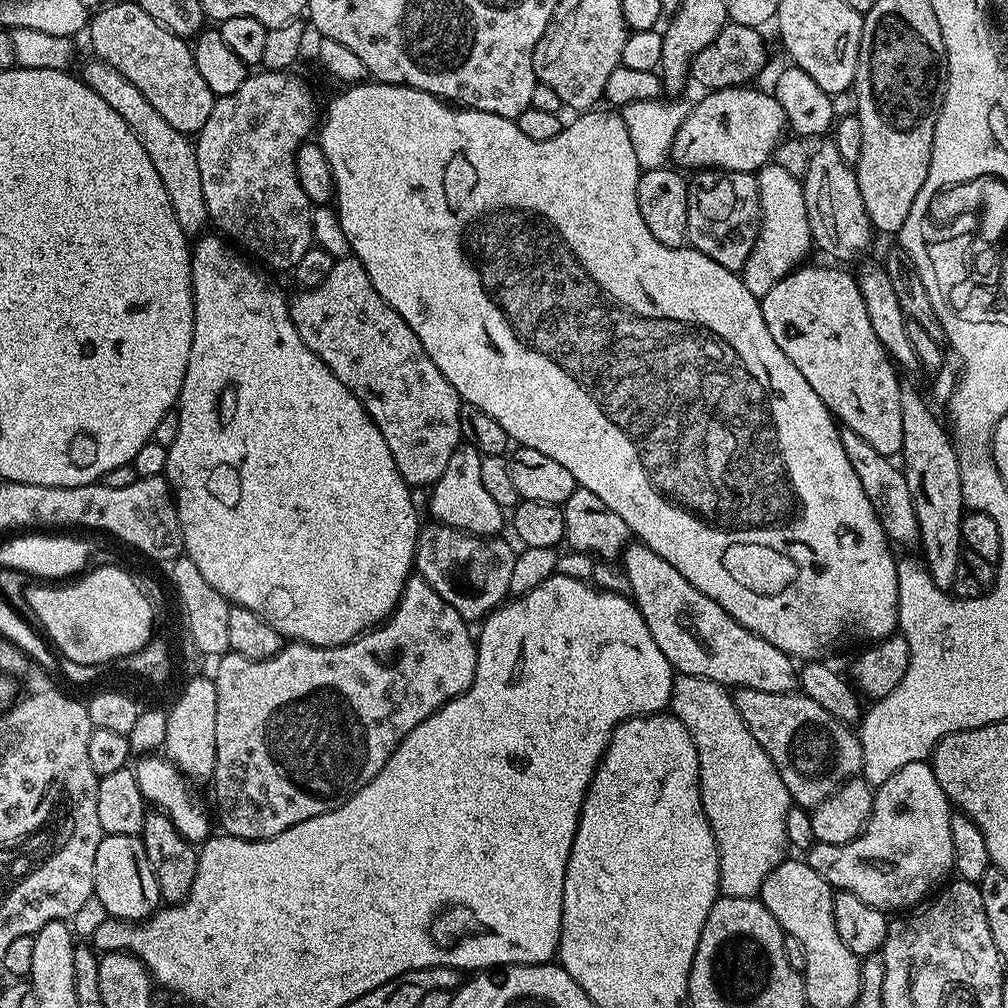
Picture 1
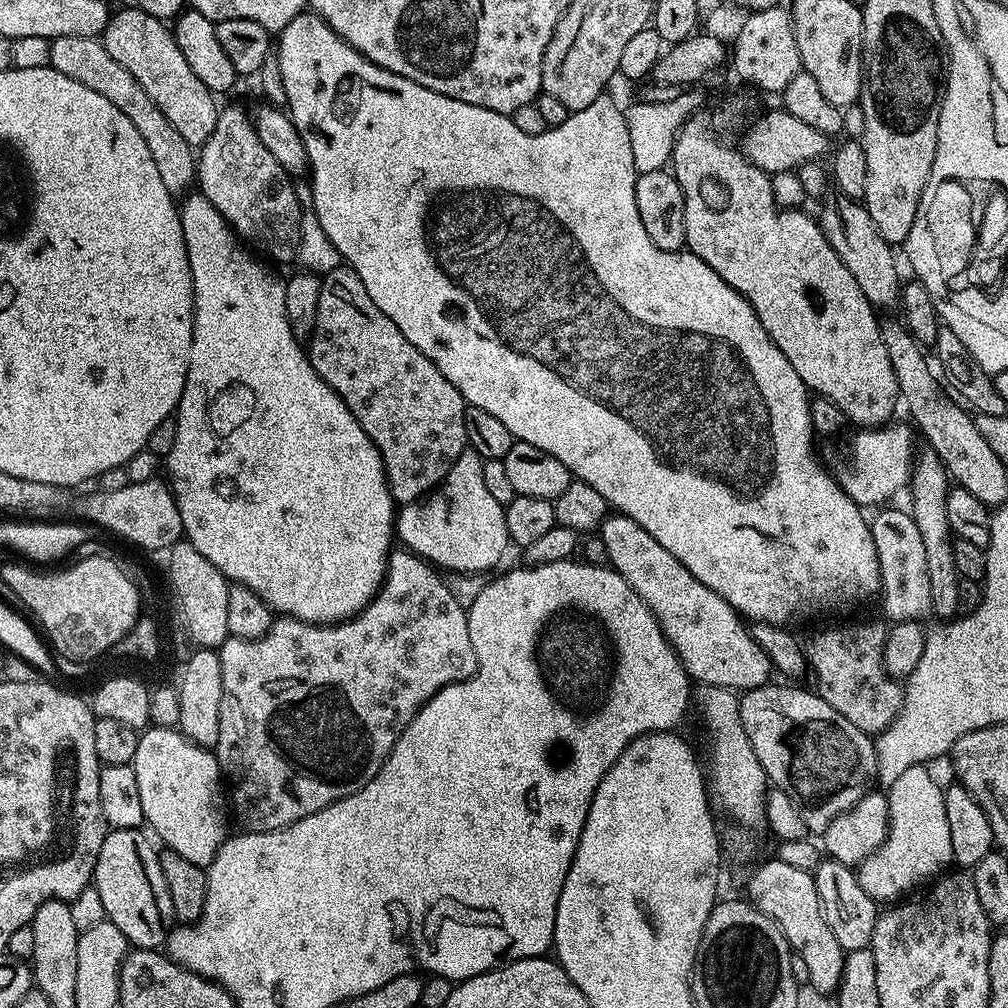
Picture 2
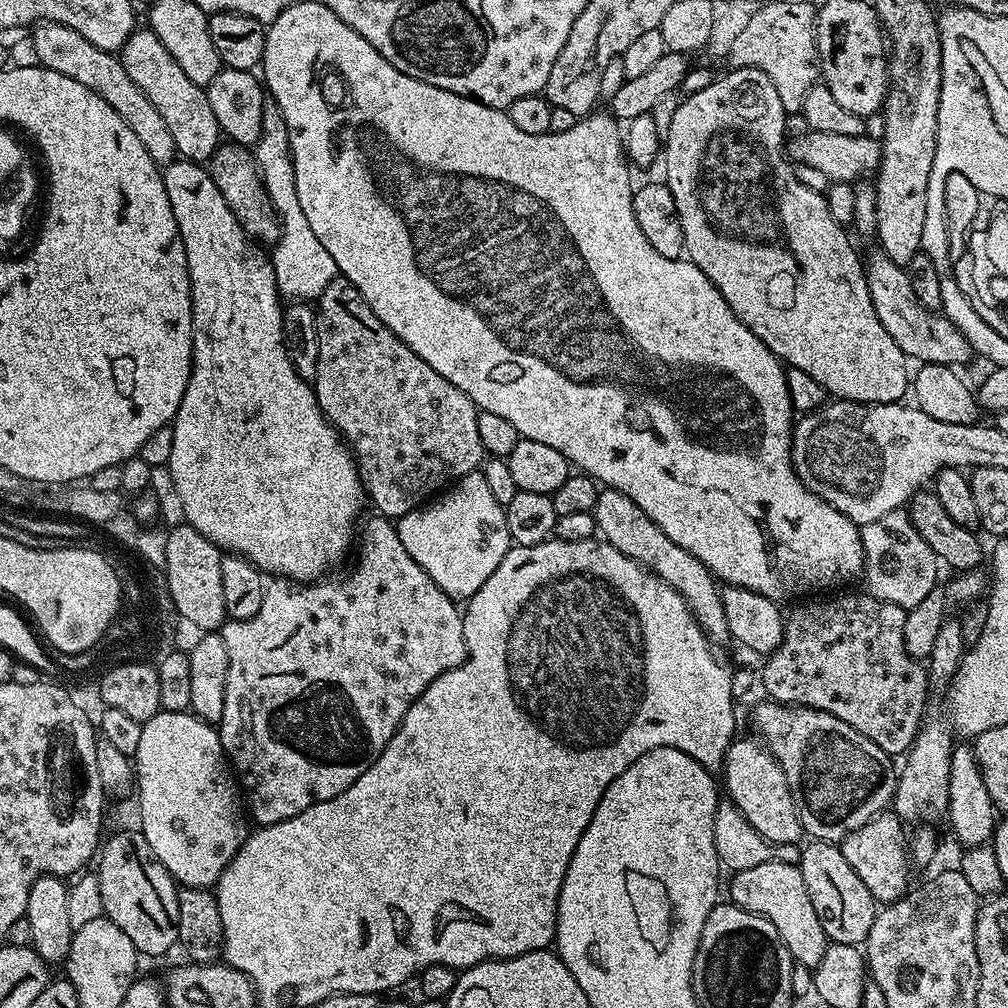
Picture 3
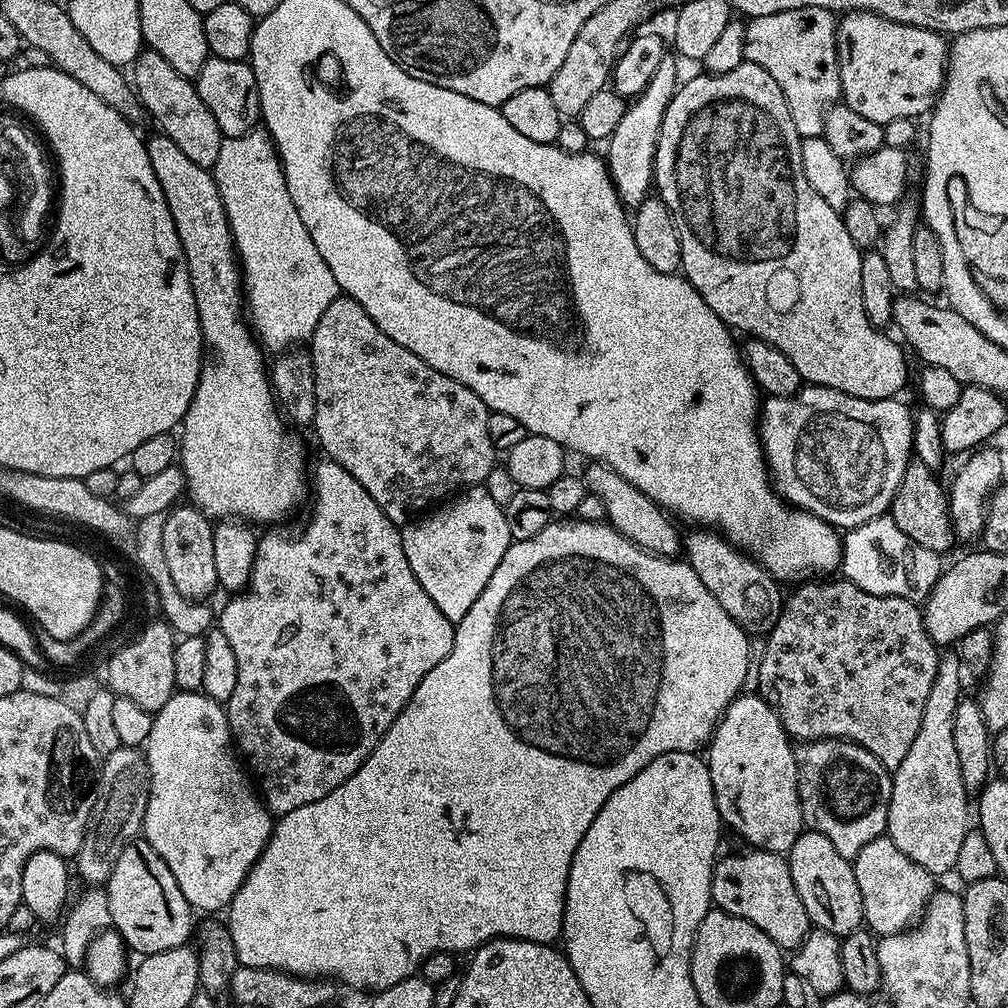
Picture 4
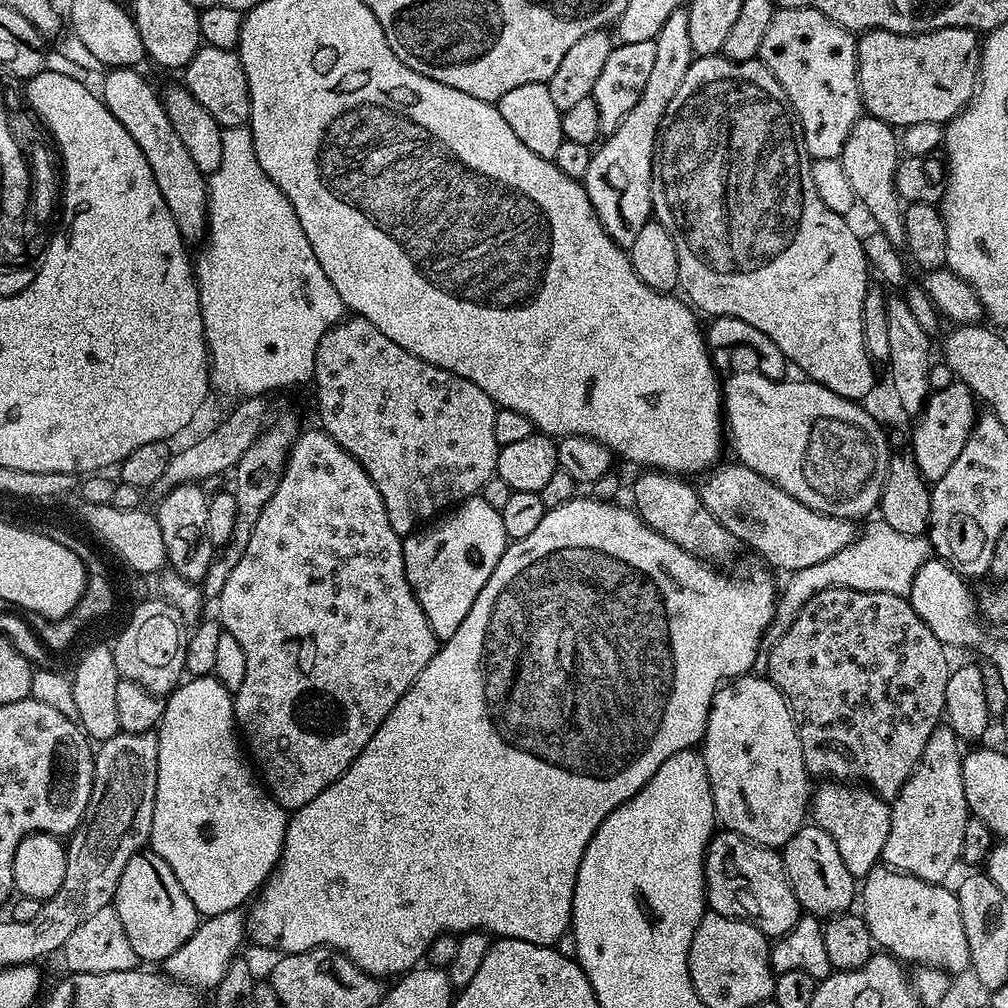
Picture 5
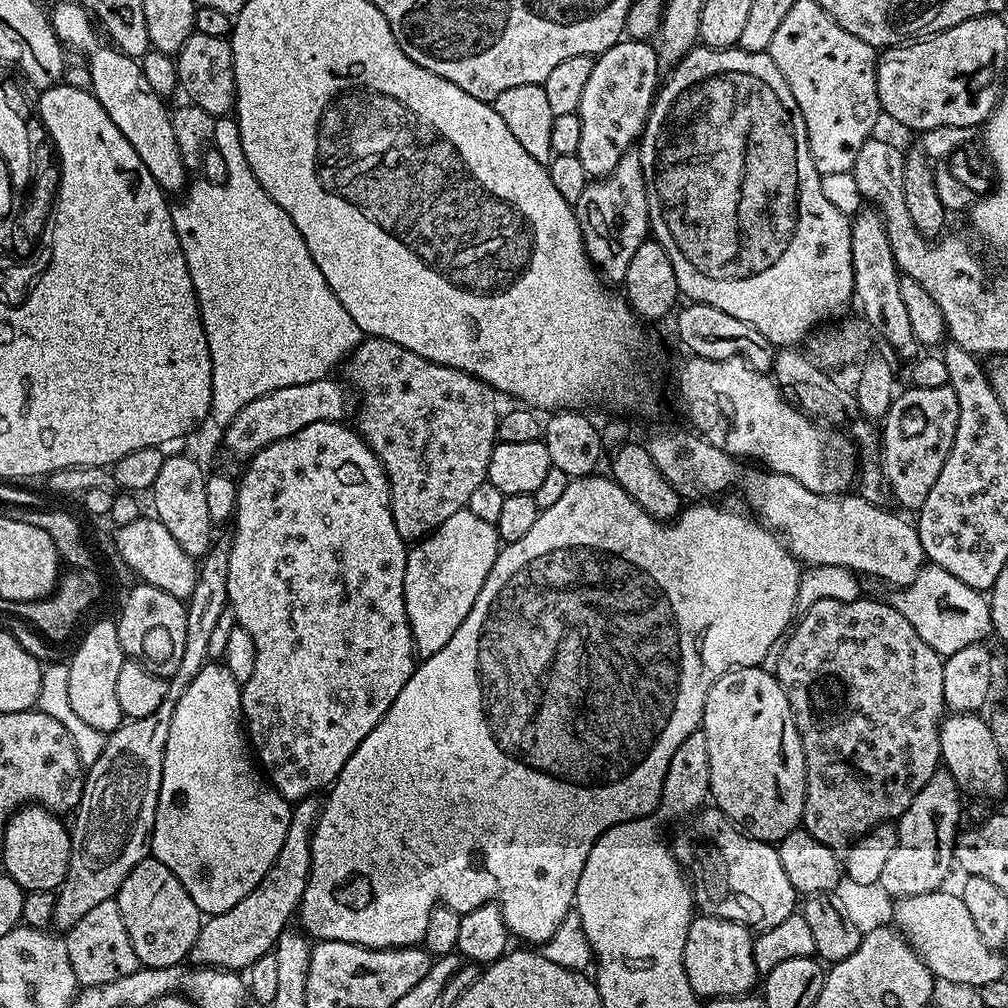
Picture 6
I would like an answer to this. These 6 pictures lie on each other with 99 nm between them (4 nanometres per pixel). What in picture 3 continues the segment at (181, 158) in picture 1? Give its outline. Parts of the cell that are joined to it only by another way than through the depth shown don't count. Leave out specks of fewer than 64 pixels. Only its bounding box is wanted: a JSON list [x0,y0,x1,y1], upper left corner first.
[30,23,178,166]

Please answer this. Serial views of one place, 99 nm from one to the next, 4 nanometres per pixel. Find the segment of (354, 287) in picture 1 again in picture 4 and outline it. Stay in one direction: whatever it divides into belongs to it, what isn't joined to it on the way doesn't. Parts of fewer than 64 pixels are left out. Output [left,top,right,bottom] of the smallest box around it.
[310,294,498,526]

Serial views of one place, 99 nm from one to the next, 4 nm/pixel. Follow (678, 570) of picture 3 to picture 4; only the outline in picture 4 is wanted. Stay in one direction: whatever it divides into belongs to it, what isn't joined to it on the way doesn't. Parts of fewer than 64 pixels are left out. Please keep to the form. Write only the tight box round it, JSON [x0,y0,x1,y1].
[582,462,682,558]

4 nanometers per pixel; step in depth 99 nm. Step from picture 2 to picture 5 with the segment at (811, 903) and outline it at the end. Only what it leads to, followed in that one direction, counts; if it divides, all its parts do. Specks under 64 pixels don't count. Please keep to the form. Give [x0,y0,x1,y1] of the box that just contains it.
[704,830,802,938]

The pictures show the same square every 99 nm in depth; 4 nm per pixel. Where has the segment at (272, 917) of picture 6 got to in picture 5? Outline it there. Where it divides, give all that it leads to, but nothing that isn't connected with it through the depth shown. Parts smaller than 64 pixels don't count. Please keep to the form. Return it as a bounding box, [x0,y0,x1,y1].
[162,908,246,990]

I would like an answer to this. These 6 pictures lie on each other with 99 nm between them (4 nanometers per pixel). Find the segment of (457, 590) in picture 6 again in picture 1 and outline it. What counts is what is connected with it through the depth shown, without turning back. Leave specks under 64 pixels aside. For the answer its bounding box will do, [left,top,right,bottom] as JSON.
[428,443,506,538]

